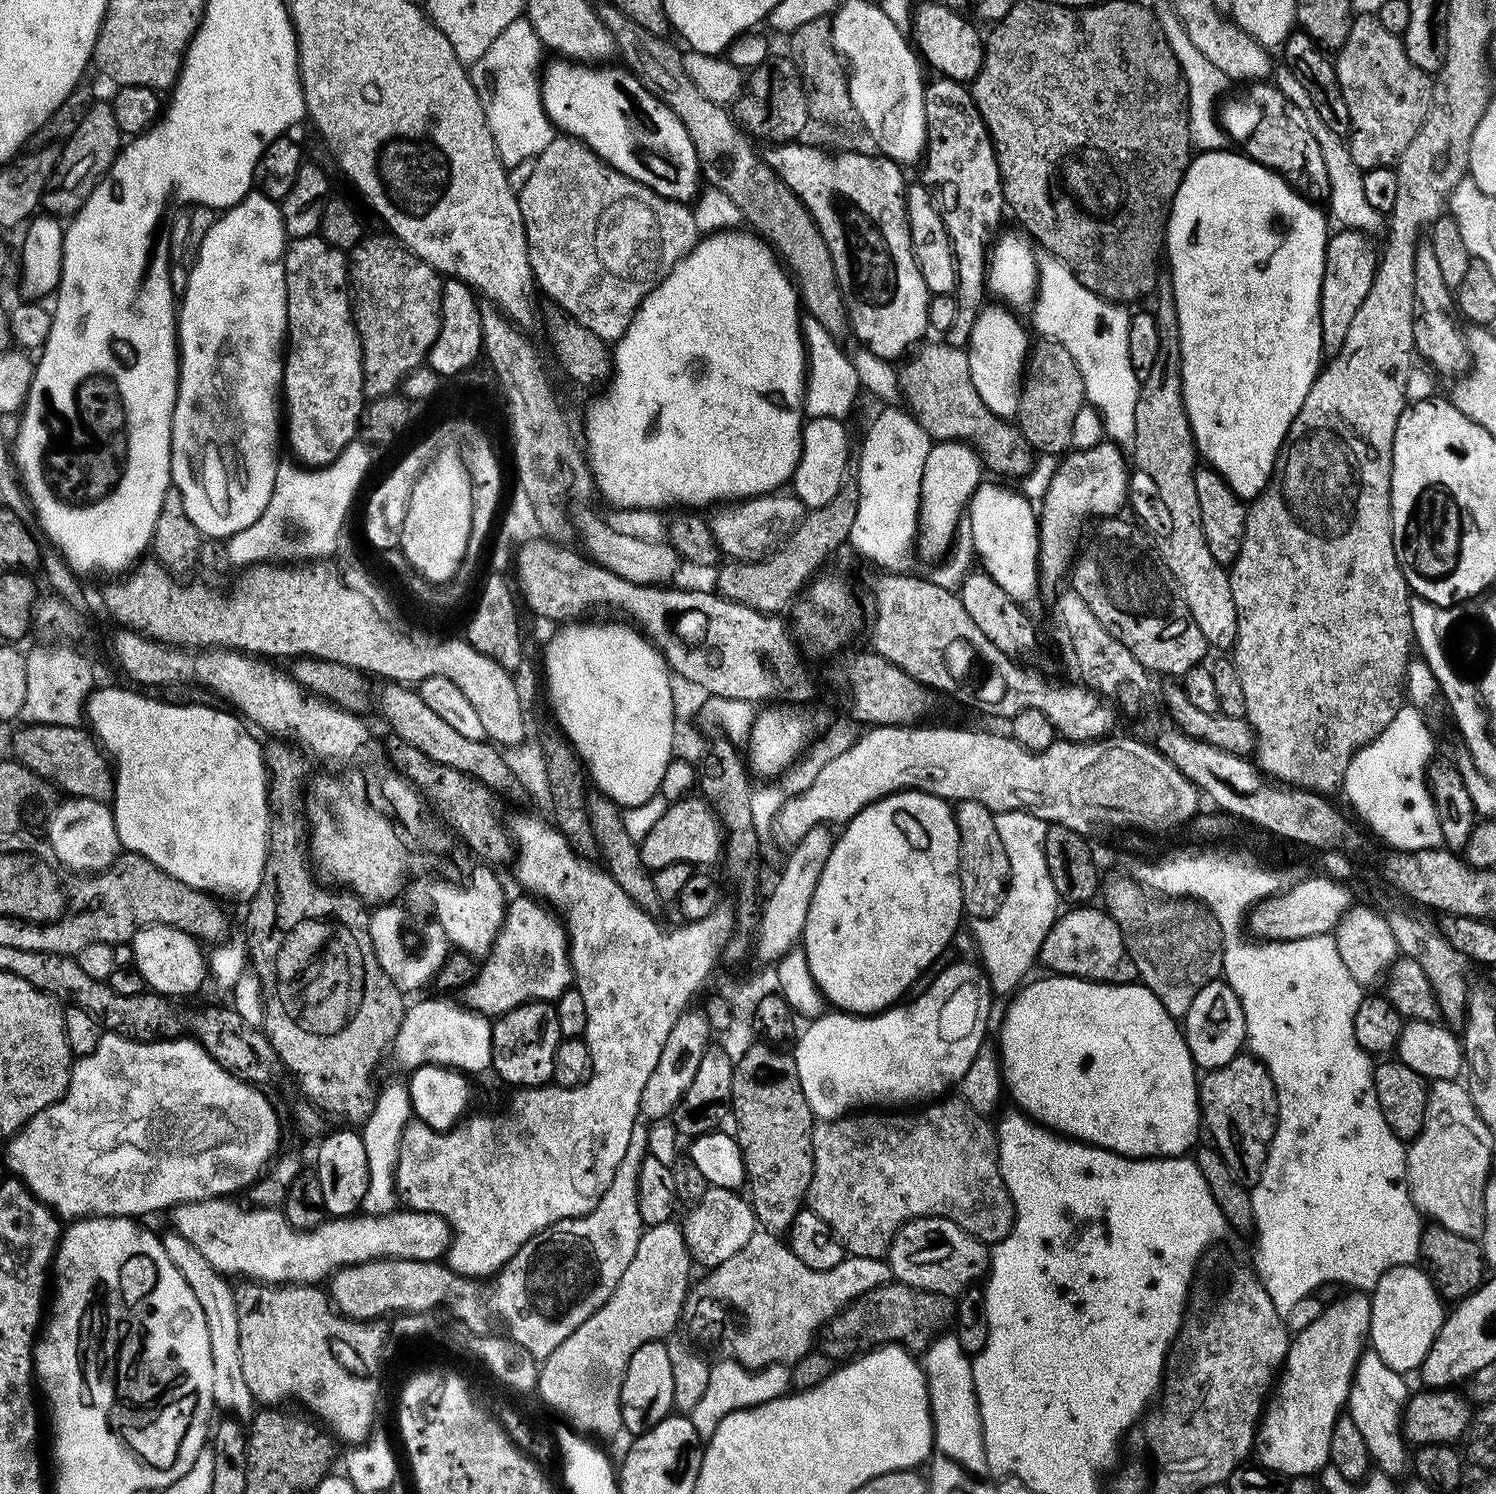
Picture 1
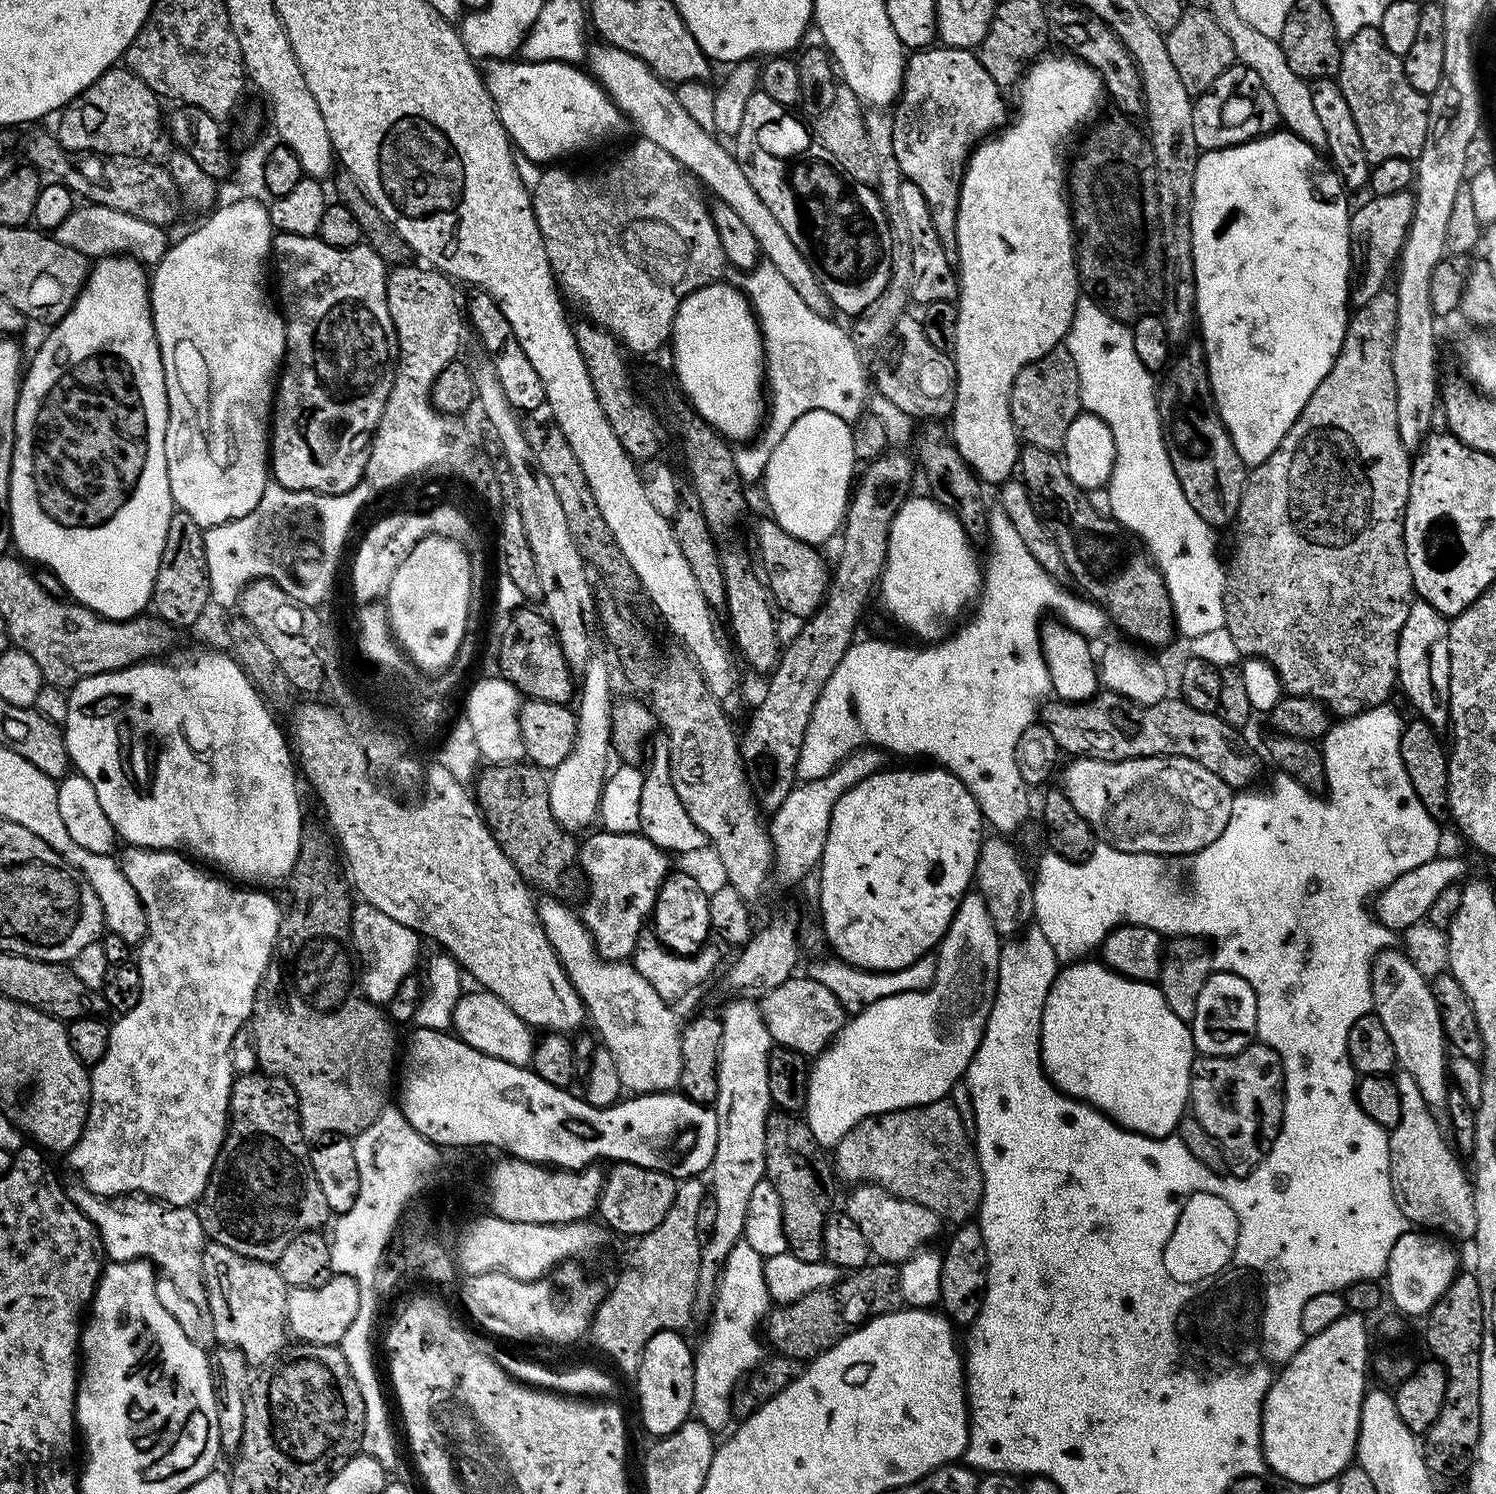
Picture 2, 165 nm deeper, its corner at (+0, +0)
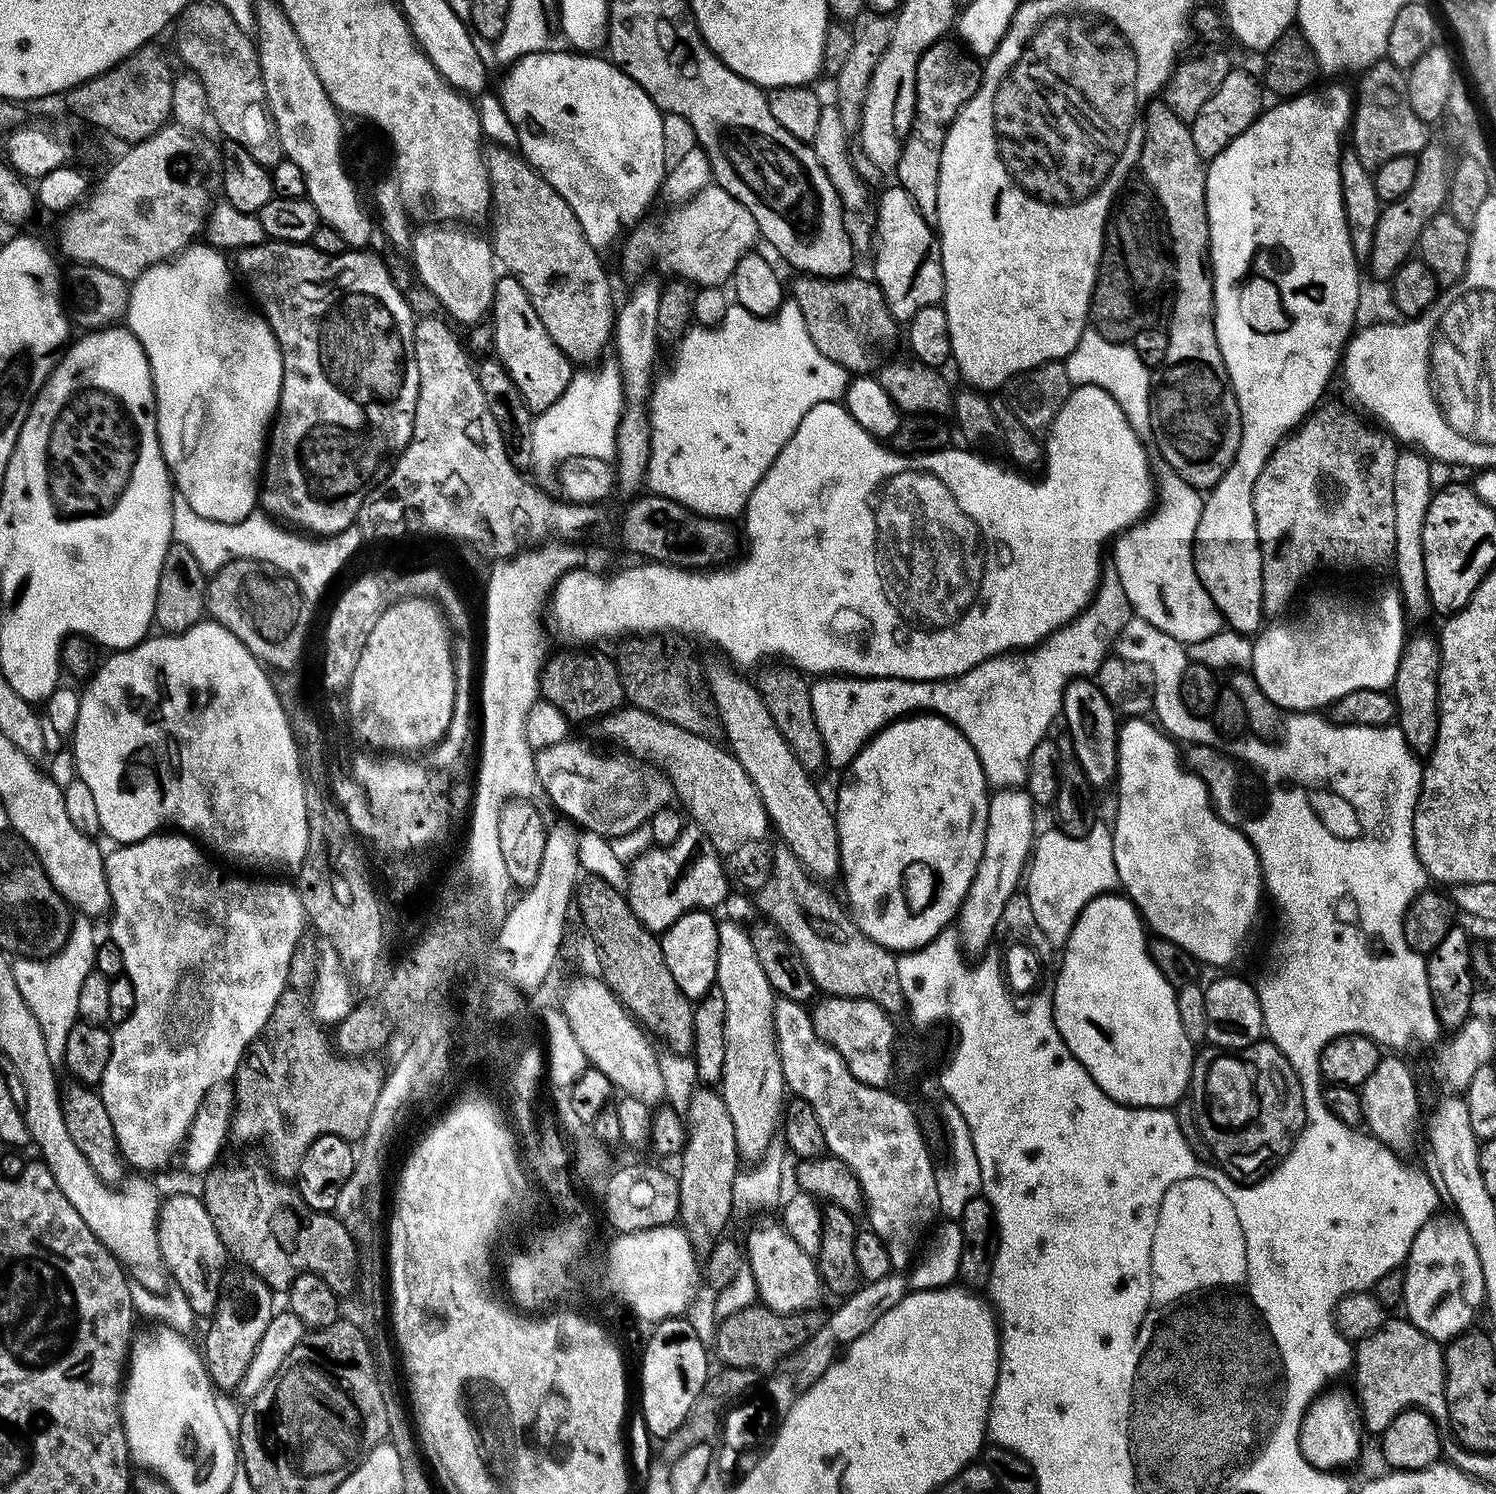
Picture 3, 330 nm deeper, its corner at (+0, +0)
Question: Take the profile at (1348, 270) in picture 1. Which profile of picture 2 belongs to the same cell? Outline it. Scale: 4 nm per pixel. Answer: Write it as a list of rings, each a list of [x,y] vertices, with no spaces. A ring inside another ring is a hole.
[[[1411,191],[1398,194],[1386,194],[1385,196],[1369,195],[1368,201],[1360,209],[1353,211],[1348,217],[1348,229],[1350,230],[1350,258],[1352,259],[1352,278],[1348,286],[1348,294],[1353,305],[1359,306],[1370,302],[1374,294],[1385,291],[1387,282],[1394,272],[1394,265],[1399,261],[1400,252],[1404,248],[1404,240],[1408,236],[1408,227],[1414,214],[1416,205],[1415,195]]]

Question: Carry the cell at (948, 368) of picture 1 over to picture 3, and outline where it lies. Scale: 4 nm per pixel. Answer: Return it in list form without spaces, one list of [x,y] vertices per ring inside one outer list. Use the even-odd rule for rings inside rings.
[[[800,274],[795,277],[797,280],[792,288],[790,284],[790,296],[802,310],[814,346],[849,373],[864,374],[869,371],[868,348],[872,352],[878,351],[884,339],[895,334],[898,322],[890,314],[880,287],[871,279],[859,280],[854,275],[824,279],[815,274]]]

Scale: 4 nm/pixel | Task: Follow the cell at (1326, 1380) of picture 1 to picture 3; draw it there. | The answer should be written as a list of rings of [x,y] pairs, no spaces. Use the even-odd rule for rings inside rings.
[[[1325,1390],[1312,1401],[1300,1427],[1300,1449],[1306,1462],[1323,1472],[1344,1470],[1347,1464],[1354,1463],[1360,1456],[1362,1421],[1357,1401],[1344,1392],[1332,1391]]]

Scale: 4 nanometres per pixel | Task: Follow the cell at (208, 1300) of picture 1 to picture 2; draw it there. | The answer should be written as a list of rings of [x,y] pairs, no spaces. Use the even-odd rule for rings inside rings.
[[[75,1187],[67,1189],[68,1196],[90,1217],[96,1229],[100,1231],[100,1240],[104,1244],[109,1261],[153,1261],[158,1265],[159,1271],[168,1275],[169,1282],[190,1303],[207,1305],[208,1291],[204,1288],[202,1270],[206,1237],[195,1207],[173,1206],[139,1194],[98,1197],[93,1196],[88,1188]]]

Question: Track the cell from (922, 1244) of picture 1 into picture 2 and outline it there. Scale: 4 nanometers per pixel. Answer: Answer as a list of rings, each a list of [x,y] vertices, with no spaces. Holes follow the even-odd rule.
[[[863,1182],[851,1189],[848,1201],[842,1204],[854,1222],[858,1222],[862,1234],[866,1234],[866,1242],[870,1242],[870,1250],[877,1261],[887,1262],[893,1266],[908,1260],[915,1252],[921,1251],[940,1232],[942,1217],[934,1210],[909,1200],[900,1200],[891,1196],[880,1184]]]

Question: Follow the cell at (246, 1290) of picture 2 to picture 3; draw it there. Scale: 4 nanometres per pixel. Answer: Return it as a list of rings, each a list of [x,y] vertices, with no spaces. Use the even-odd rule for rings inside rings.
[[[176,1192],[160,1205],[160,1225],[156,1228],[160,1242],[160,1259],[167,1275],[176,1279],[175,1287],[188,1299],[197,1317],[211,1317],[216,1309],[220,1271],[224,1268],[226,1249],[214,1222],[199,1195]]]

